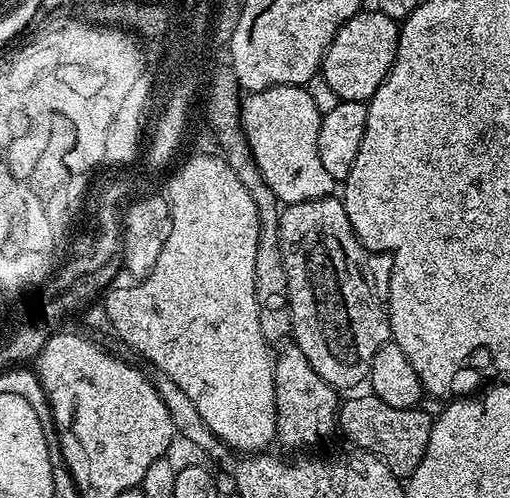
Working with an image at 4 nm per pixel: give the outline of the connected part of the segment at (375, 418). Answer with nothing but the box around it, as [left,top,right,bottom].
[338,392,433,480]

